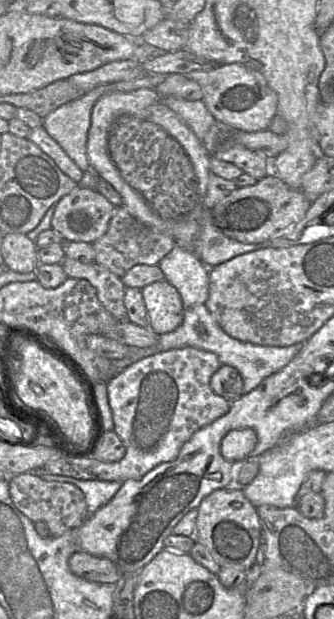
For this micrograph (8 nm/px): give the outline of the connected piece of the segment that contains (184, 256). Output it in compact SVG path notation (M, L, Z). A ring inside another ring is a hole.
M175 244L157 265L164 274L164 280L171 283L181 296L184 311L183 321L175 330L158 335L157 342L153 346L146 348L130 347L125 358L111 359L111 371L107 374L107 380L146 356L171 349L194 347L214 353L221 365L234 367L242 378L243 394L246 394L255 389L265 378L280 371L306 345L306 341L302 341L285 347L262 346L240 341L228 335L205 305L209 292L209 268L200 261L192 250Z

